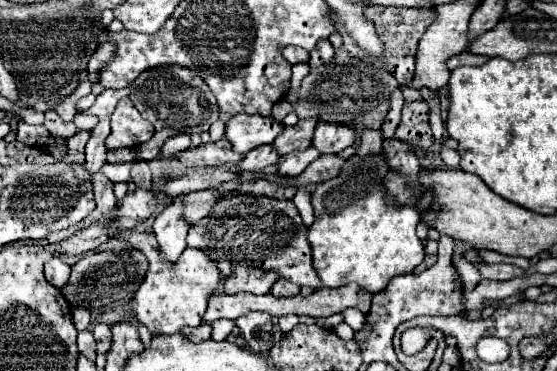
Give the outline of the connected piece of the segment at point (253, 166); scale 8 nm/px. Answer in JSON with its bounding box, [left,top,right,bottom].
[238,145,278,173]

